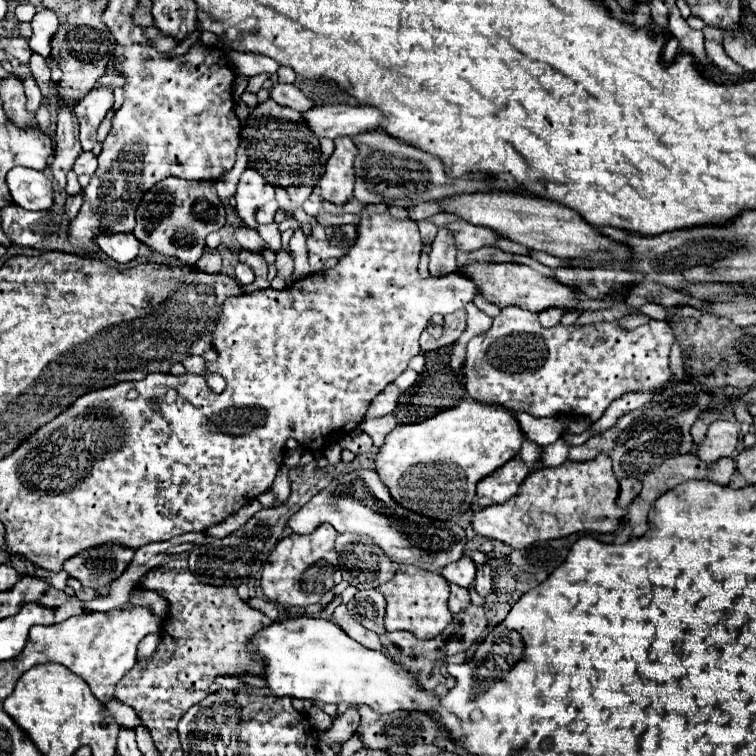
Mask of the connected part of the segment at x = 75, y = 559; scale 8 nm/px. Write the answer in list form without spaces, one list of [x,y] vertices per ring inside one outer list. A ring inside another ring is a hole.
[[[116,544],[114,548],[90,548],[88,552],[78,552],[70,560],[66,560],[64,570],[68,572],[68,576],[80,580],[84,588],[98,590],[116,580],[128,568],[134,552],[134,548],[124,548],[120,544]]]

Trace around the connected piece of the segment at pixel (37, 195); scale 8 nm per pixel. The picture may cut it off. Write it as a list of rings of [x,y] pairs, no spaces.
[[[16,166],[8,172],[6,184],[14,204],[24,210],[48,210],[54,200],[52,180],[40,172]]]

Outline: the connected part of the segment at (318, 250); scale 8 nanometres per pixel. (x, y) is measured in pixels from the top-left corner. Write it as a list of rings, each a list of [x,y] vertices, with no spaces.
[[[314,226],[306,238],[312,272],[324,268],[328,258],[342,258],[356,238],[356,226]]]

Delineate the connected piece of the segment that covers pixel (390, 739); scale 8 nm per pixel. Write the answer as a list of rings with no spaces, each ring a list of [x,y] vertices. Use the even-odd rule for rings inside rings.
[[[360,706],[360,726],[356,730],[358,738],[362,740],[364,748],[370,750],[386,750],[392,746],[412,746],[412,744],[432,744],[440,736],[440,726],[434,718],[422,712],[392,712],[392,714],[378,714],[368,706]]]

